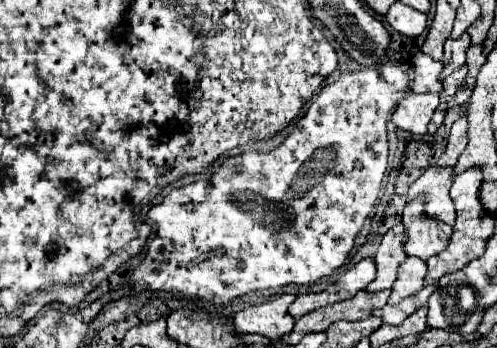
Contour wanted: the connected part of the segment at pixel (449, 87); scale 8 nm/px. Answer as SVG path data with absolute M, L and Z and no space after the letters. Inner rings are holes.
M464 65L460 71L454 71L452 75L448 75L448 77L442 81L442 85L444 85L444 91L442 91L442 95L446 95L446 97L452 97L452 93L456 93L456 89L462 85L462 81L464 81L466 73L468 73L468 67Z

